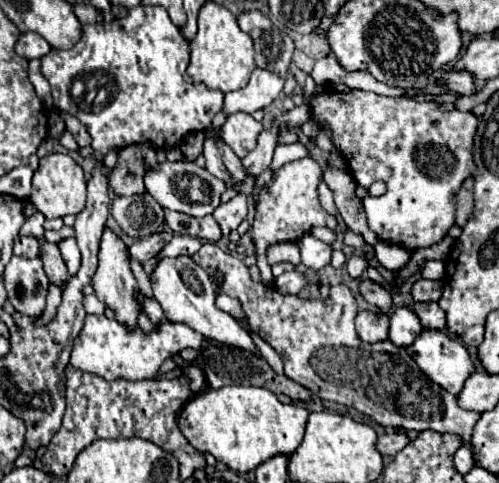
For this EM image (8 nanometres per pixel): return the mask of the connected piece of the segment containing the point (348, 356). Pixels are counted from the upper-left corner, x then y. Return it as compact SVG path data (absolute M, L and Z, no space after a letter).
M203 243L193 259L209 273L211 279L215 277L211 271L225 273L223 293L243 303L251 329L281 355L285 375L289 379L307 387L325 401L343 403L369 415L383 427L415 433L451 433L471 447L471 433L481 415L477 411L461 409L453 395L447 395L447 391L431 383L403 347L397 347L391 341L375 345L363 343L353 327L357 299L347 285L331 287L329 299L323 301L303 299L283 295L273 287L269 289L263 283L253 281L249 267L241 259L221 251L213 243Z

